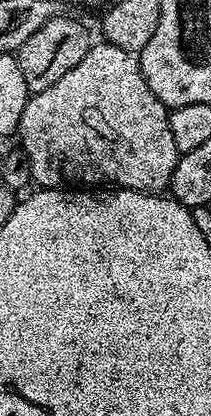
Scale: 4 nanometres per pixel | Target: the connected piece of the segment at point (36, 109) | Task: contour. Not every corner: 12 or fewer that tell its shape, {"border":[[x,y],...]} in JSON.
{"border":[[102,40],[19,121],[39,188],[159,194],[179,149]]}

